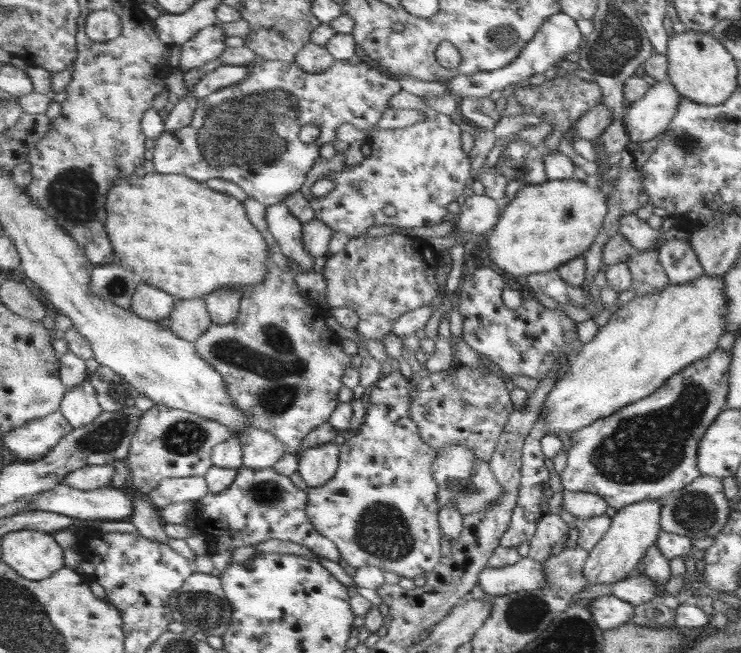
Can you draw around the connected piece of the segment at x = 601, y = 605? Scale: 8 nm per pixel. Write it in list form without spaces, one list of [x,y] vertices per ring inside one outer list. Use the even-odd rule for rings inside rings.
[[[605,593],[590,601],[590,613],[598,627],[607,631],[609,628],[615,629],[617,626],[626,624],[633,616],[633,605]]]

